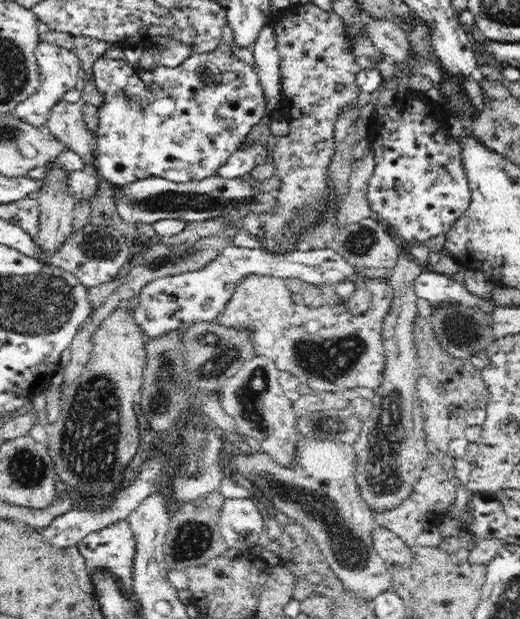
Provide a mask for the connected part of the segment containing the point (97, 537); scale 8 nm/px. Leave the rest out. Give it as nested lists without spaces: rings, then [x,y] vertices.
[[[126,520],[110,524],[109,527],[105,527],[101,531],[89,533],[77,546],[85,559],[85,573],[89,574],[90,577],[97,574],[109,576],[117,584],[123,600],[133,600],[133,565],[137,553],[136,539]]]

